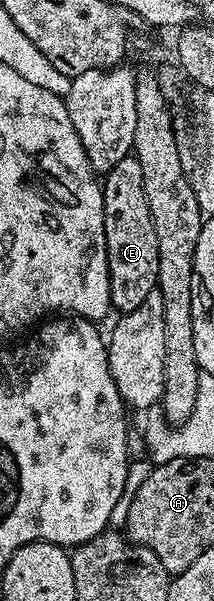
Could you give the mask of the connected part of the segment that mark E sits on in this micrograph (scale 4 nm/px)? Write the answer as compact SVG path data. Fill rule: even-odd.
M133 156L120 158L101 181L104 198L104 238L110 275L110 303L119 313L131 312L156 291L158 286L158 263L156 230L152 226L152 214L144 194L144 174L140 162Z

